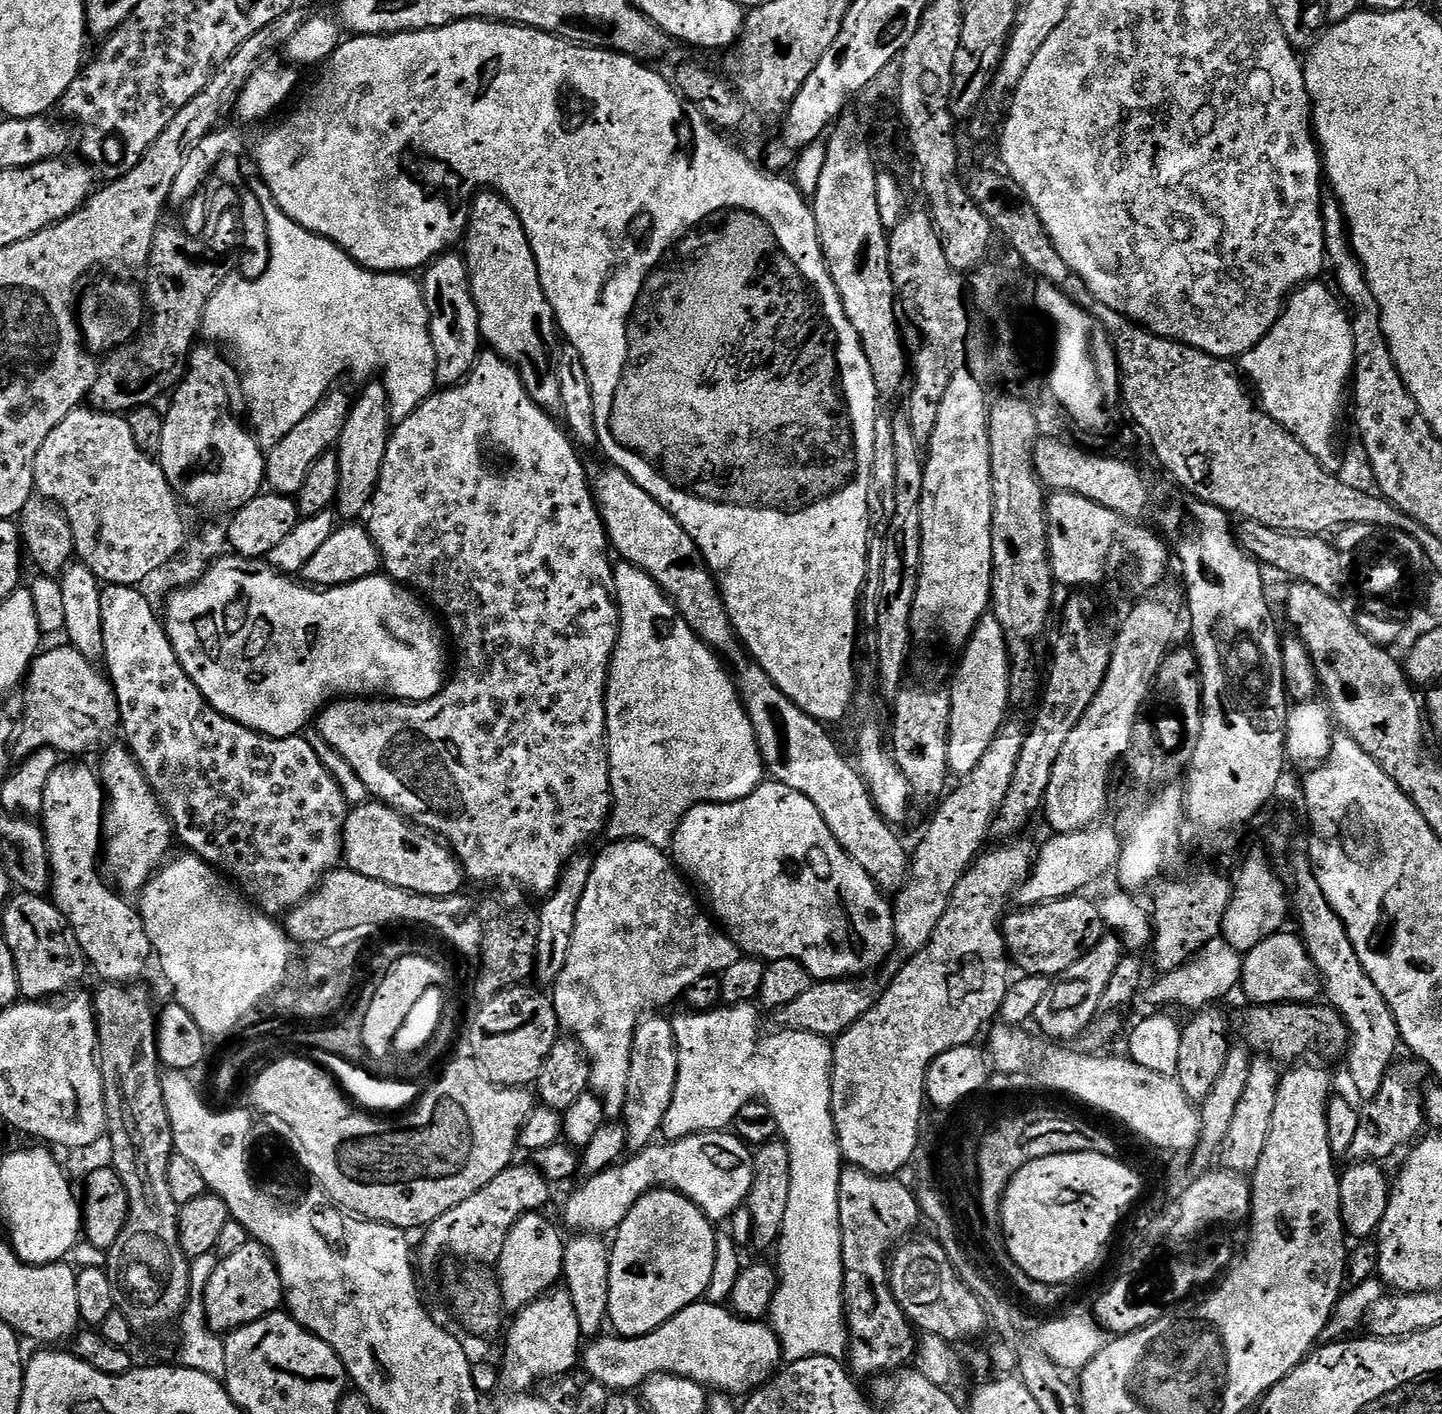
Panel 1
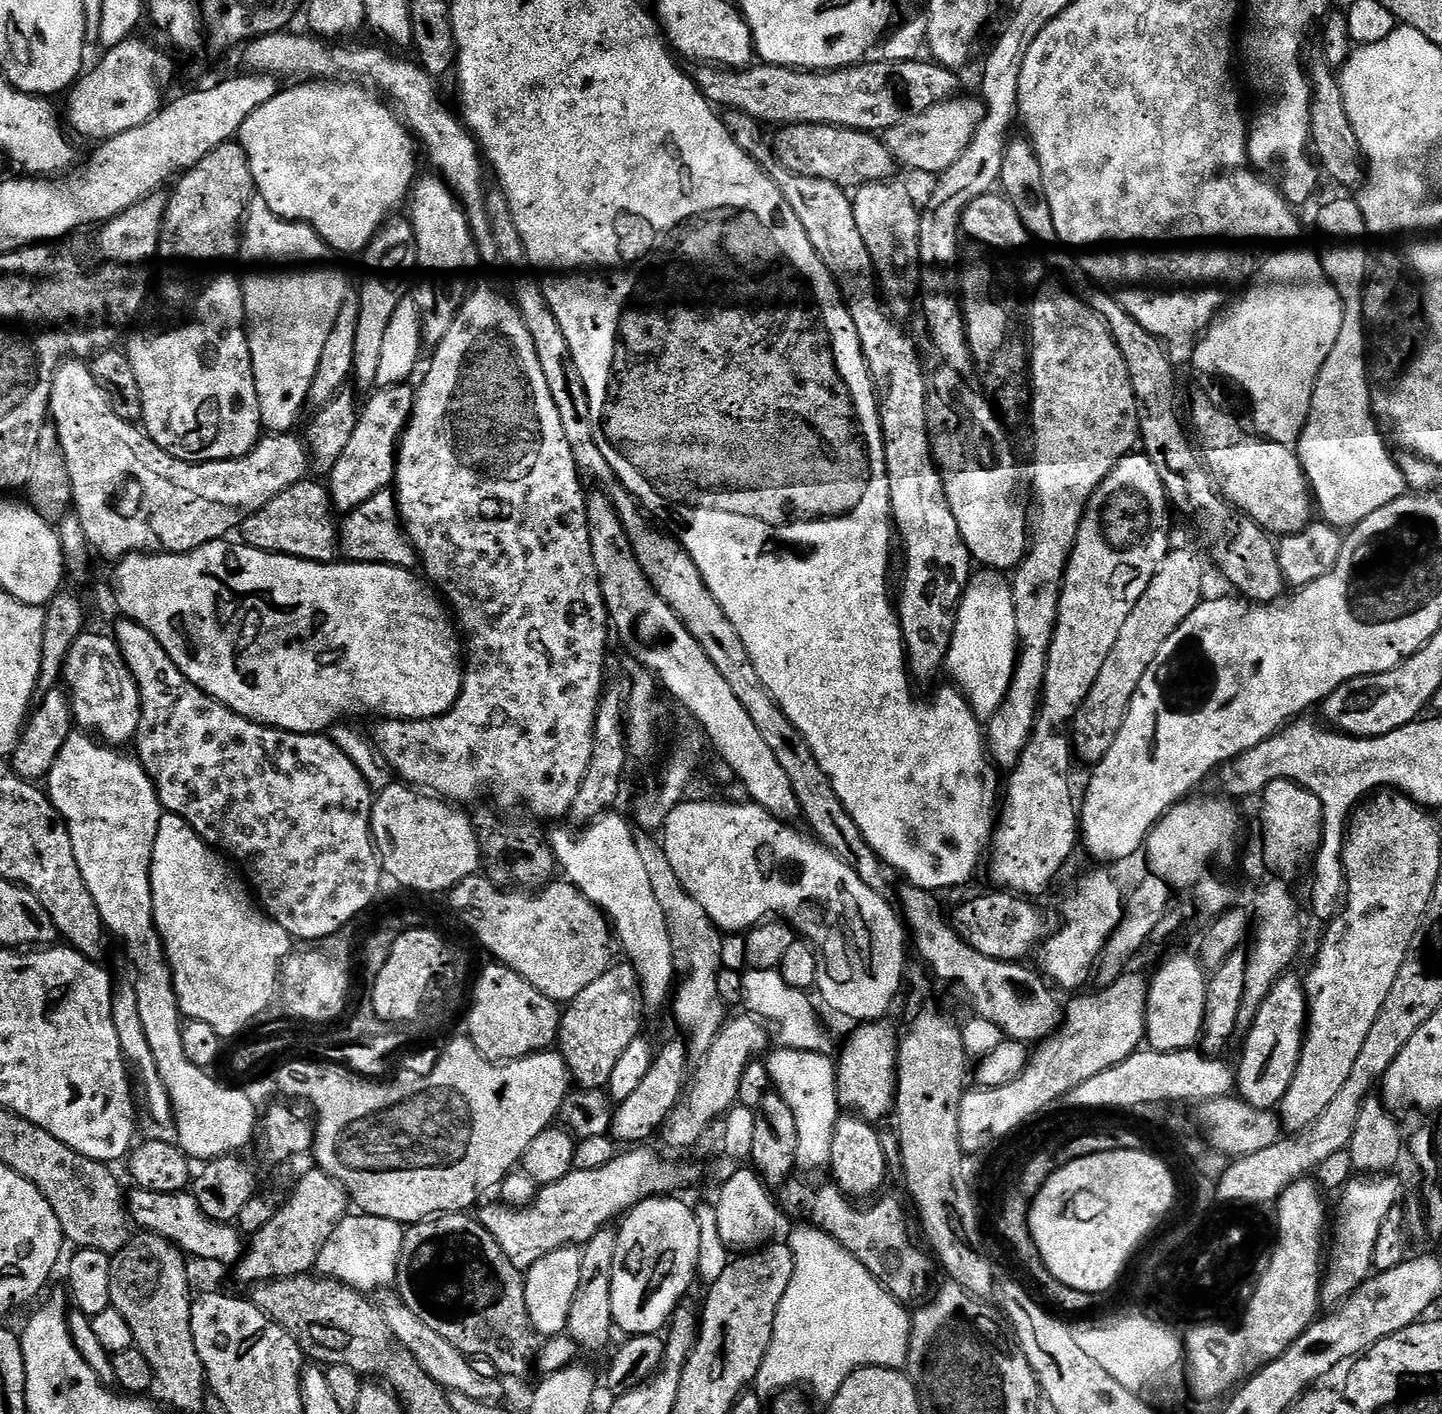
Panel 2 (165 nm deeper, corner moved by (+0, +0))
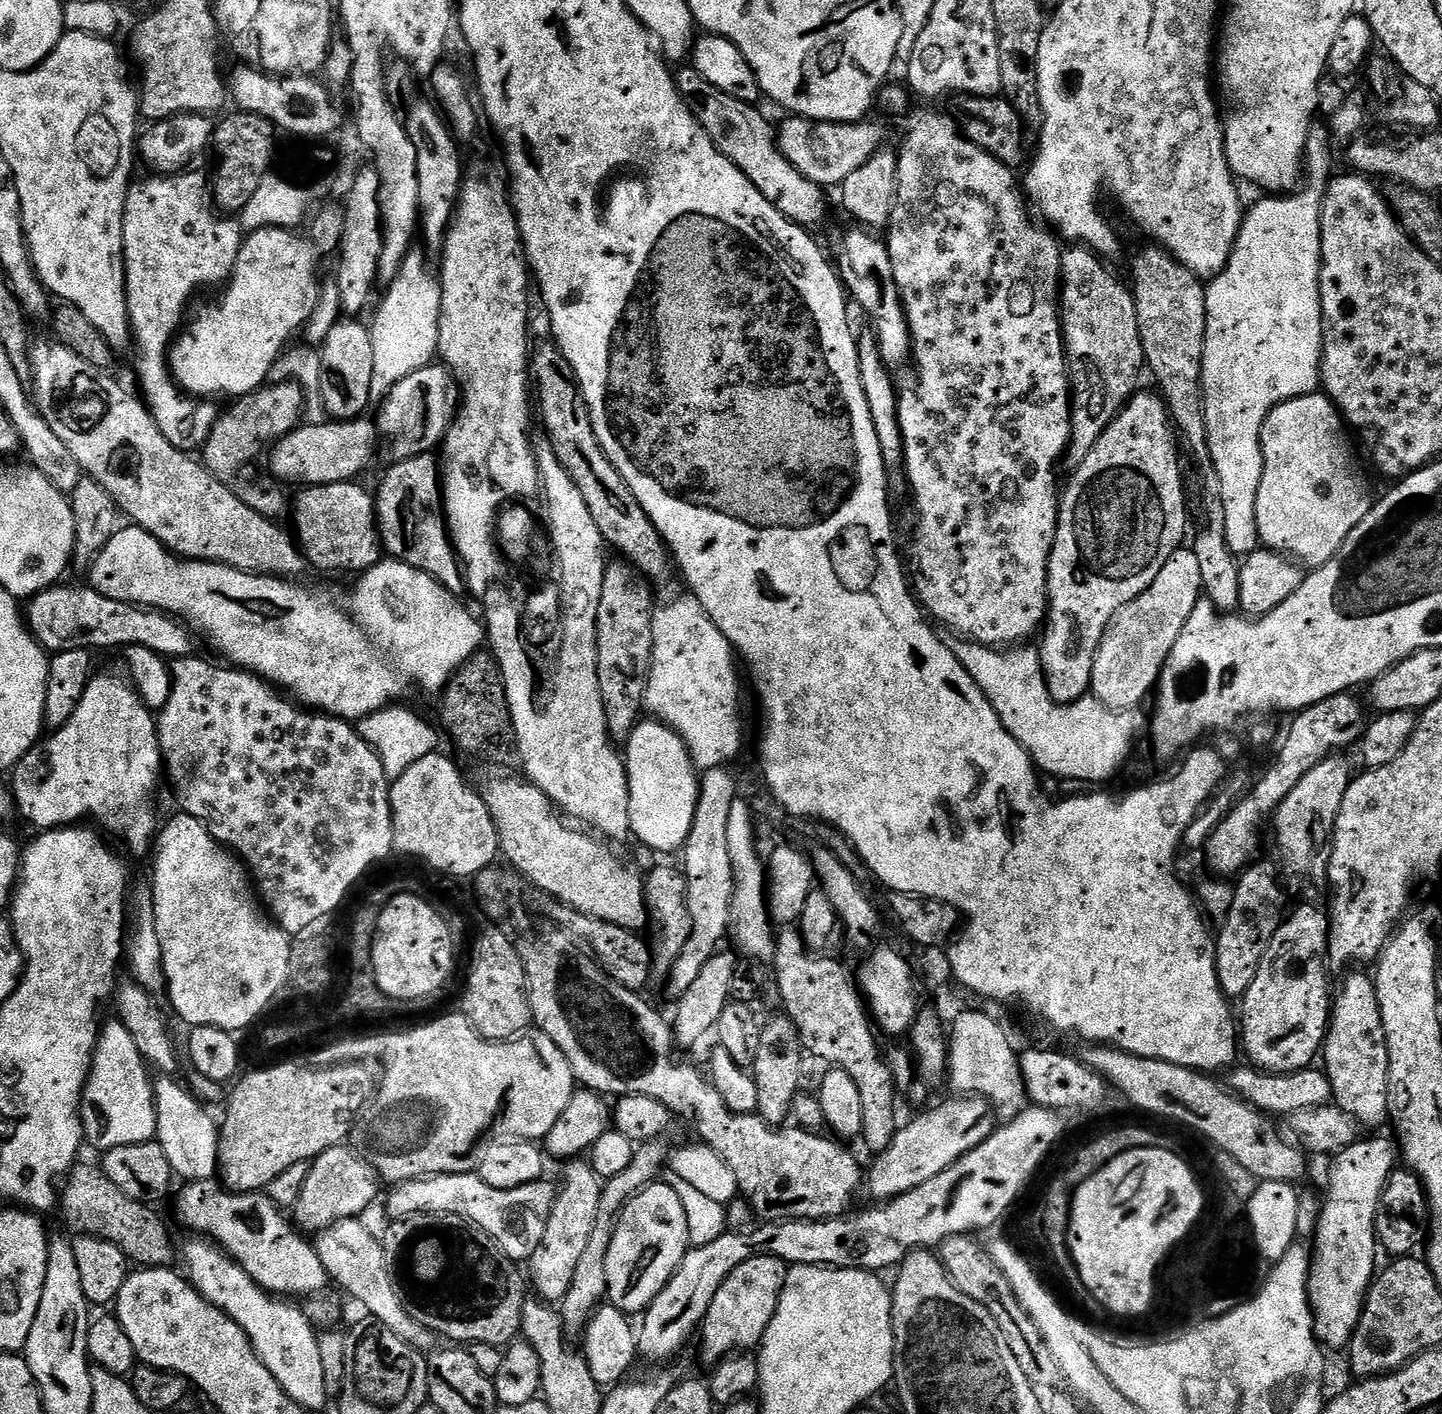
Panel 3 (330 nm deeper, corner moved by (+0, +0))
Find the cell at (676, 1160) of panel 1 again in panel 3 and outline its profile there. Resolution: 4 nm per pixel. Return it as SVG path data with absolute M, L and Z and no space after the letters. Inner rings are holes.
M471 1170L447 1172L437 1176L423 1176L417 1180L402 1182L391 1189L392 1193L388 1196L388 1212L397 1222L417 1214L457 1216L463 1220L469 1220L471 1224L481 1228L513 1262L527 1262L531 1260L534 1250L538 1250L538 1246L542 1242L542 1234L546 1234L546 1222L550 1218L552 1207L556 1201L557 1185L555 1183L553 1185L547 1184L546 1181L547 1179L541 1178L526 1186L518 1186L510 1190L498 1190Z

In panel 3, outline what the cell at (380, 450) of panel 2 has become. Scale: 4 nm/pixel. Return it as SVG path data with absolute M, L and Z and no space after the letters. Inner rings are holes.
M433 362L398 382L383 397L378 432L388 439L388 448L396 460L409 460L423 452L432 452L443 441L448 427L456 418L462 392L455 376L443 363Z

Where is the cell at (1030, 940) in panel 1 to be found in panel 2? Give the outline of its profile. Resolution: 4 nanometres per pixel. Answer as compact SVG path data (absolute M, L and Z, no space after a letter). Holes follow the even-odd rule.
M991 890L985 896L976 896L973 900L968 900L965 904L960 904L956 908L956 913L951 913L950 919L955 927L956 933L960 935L966 944L969 944L978 954L982 954L991 960L1001 962L1024 962L1028 955L1035 953L1041 947L1045 939L1044 920L1040 917L1040 912L1035 908L1035 903L1021 898L1007 890Z

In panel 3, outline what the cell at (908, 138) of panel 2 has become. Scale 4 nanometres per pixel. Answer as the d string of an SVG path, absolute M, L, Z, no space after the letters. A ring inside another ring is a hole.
M789 115L788 120L778 124L778 143L782 154L800 174L810 178L825 190L843 185L854 170L866 166L874 154L885 147L884 128L880 124L857 122L855 124L835 124L825 120L807 120L804 116Z

